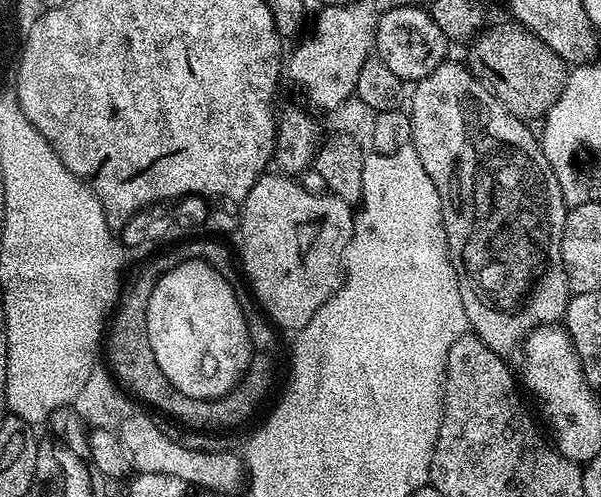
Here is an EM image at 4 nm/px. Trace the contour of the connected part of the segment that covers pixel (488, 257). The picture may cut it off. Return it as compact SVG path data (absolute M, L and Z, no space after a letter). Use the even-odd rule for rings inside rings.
M444 61L433 73L429 73L418 83L414 84L412 93L409 95L409 116L411 119L410 146L415 148L421 165L425 165L425 173L433 181L433 185L439 194L441 209L443 210L443 224L445 225L445 237L447 238L447 252L451 255L451 263L455 266L457 281L461 289L461 305L465 305L467 322L470 330L478 335L479 339L494 351L508 353L520 346L527 338L528 333L535 327L544 325L555 325L567 314L567 301L569 292L567 289L567 278L561 261L561 233L565 225L565 217L568 206L563 201L561 185L549 165L545 161L540 140L530 131L528 124L519 119L510 111L506 111L501 100L487 88L487 86L475 76L462 62L451 63Z

